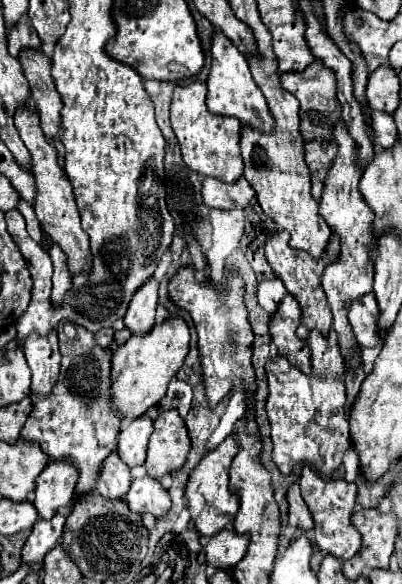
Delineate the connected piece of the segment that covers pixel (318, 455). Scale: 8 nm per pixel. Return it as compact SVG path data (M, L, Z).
M331 329L329 335L323 337L319 331L313 331L309 347L313 363L311 375L301 373L285 357L275 357L267 367L267 417L271 423L273 461L283 475L291 475L295 465L309 465L321 475L333 475L343 465L343 457L351 447L345 413L345 363L339 353L337 333Z

